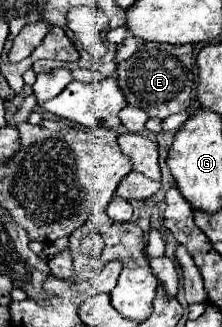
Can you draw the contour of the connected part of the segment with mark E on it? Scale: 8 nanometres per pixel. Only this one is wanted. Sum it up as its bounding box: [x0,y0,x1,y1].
[117,44,195,120]

